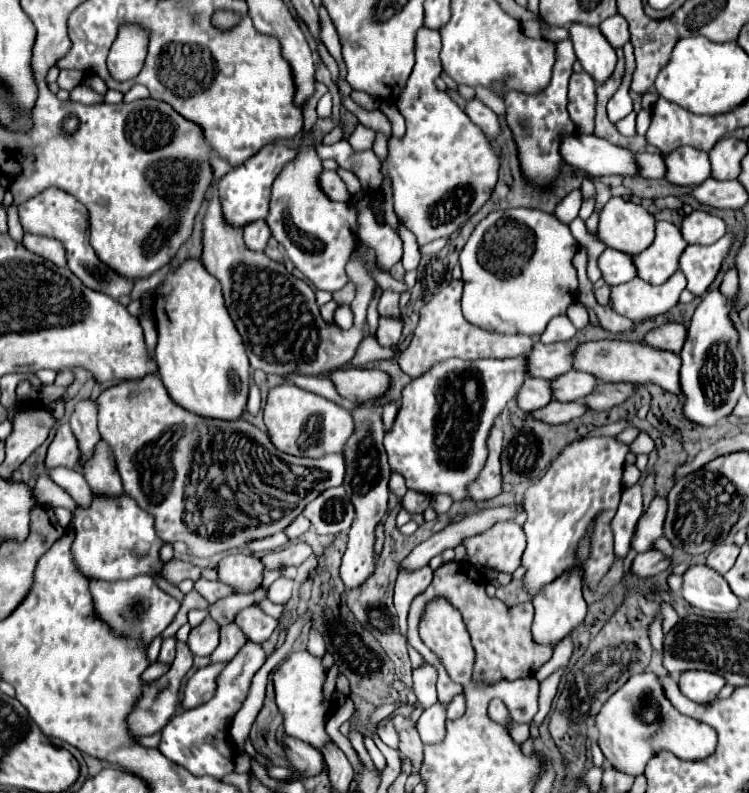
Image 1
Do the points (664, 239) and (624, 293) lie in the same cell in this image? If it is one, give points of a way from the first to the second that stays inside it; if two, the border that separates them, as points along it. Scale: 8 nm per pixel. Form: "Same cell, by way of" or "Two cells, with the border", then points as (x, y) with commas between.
Two cells, with the border (636, 280), (645, 281), (652, 285), (661, 285), (664, 284), (667, 280), (669, 280), (669, 278), (671, 278), (671, 276), (679, 269)

